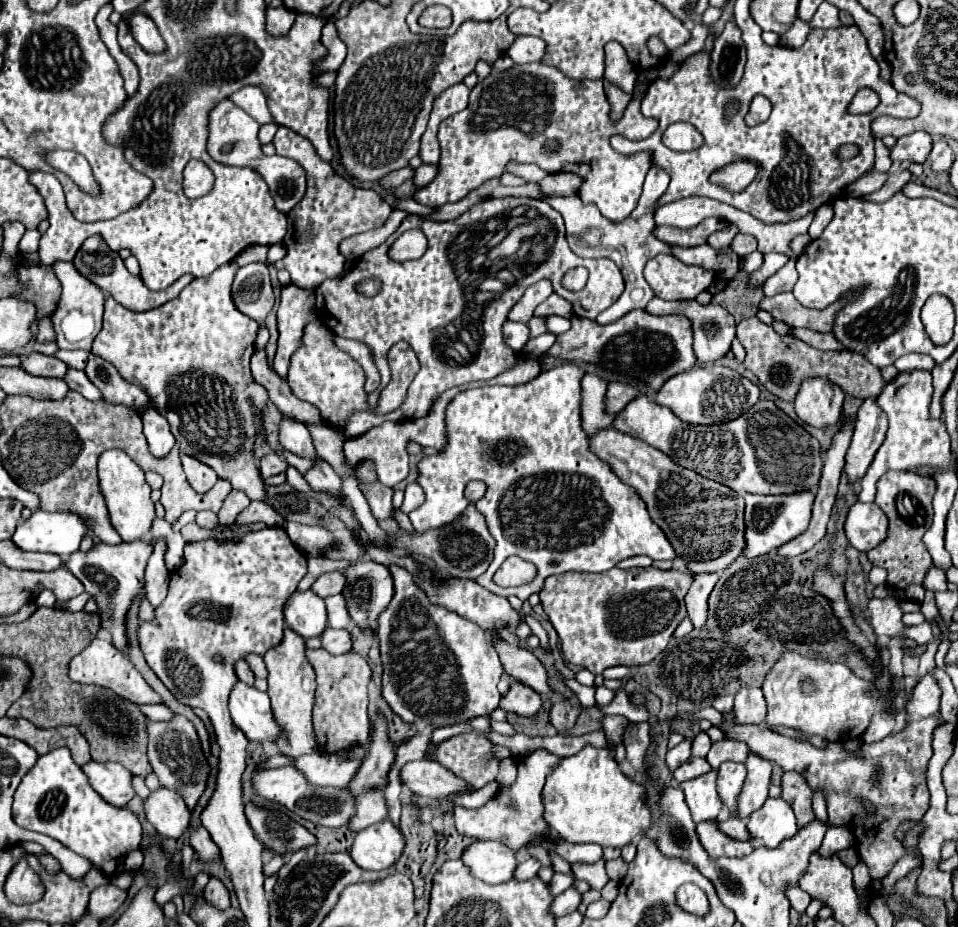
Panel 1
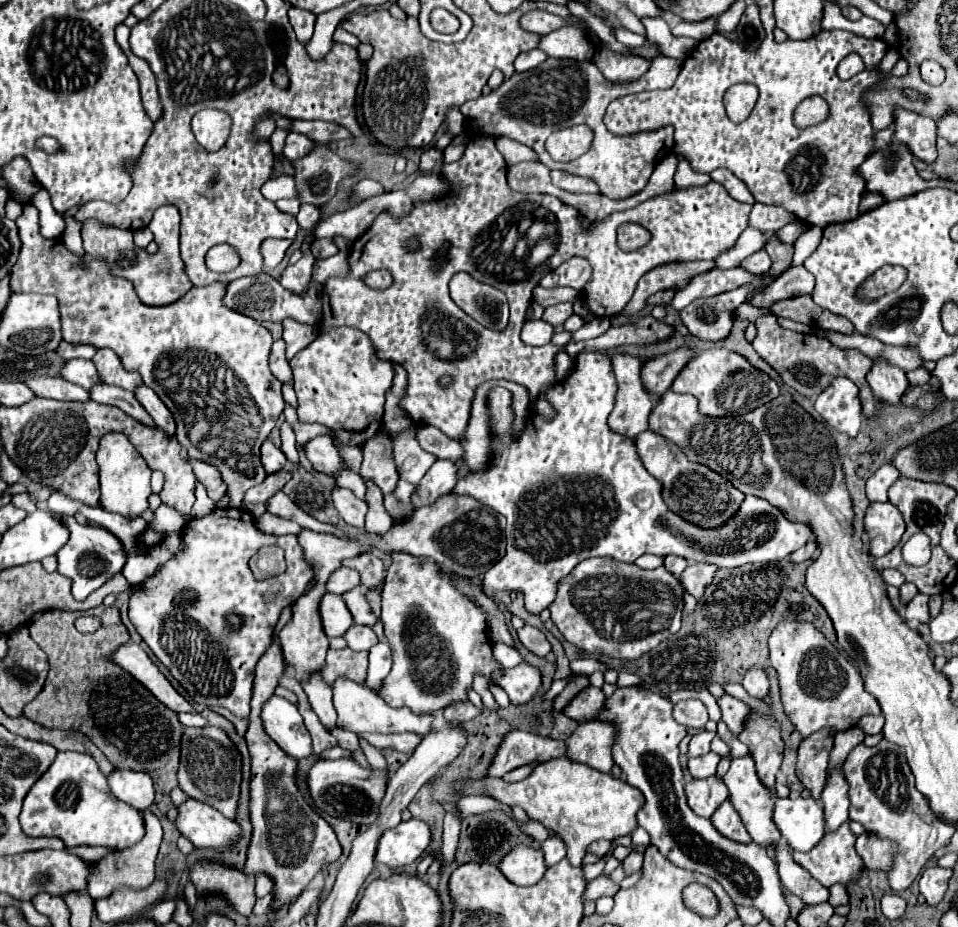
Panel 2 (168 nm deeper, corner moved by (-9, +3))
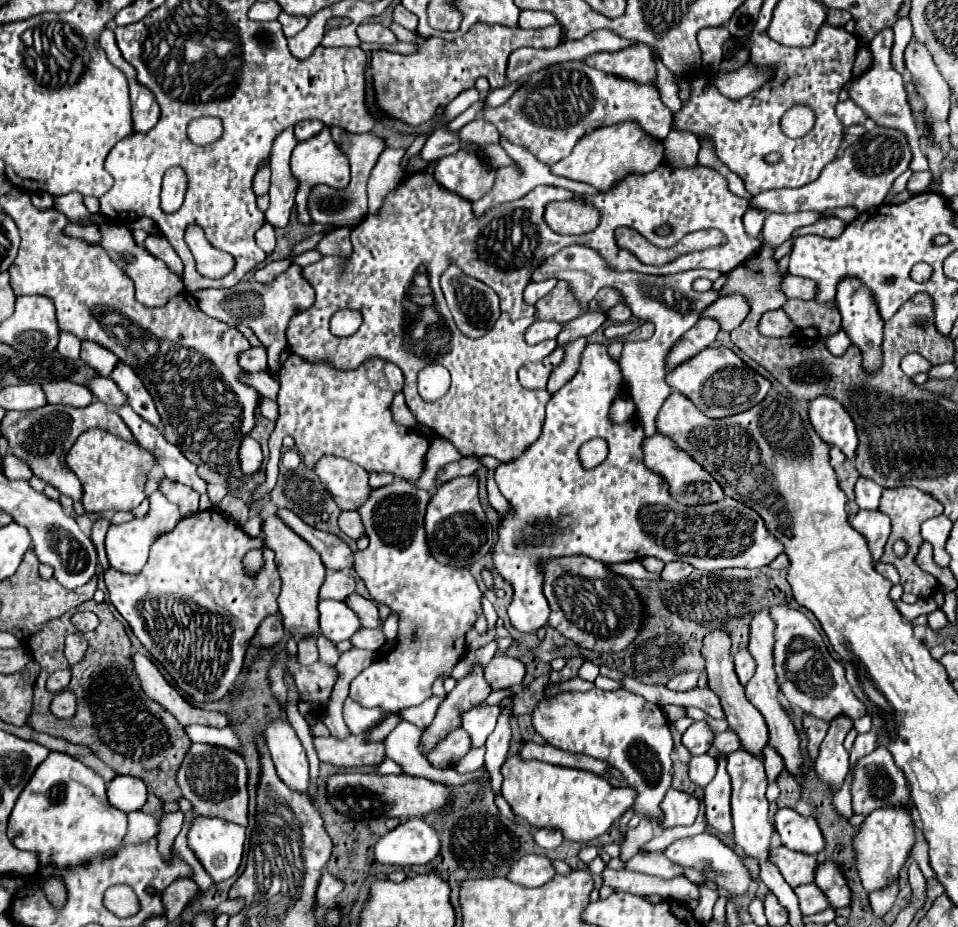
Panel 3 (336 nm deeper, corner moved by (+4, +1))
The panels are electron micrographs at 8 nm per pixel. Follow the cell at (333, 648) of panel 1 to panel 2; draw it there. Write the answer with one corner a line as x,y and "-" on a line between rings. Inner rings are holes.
353,625
349,633
345,633
345,639
353,651
369,651
379,639
371,627

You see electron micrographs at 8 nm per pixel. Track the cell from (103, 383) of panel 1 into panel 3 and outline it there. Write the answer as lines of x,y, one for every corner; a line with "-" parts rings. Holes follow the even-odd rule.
82,341
80,359
84,359
84,363
92,365
92,369
96,369
96,373
102,377
110,377
110,373
114,371
114,367
118,363
116,355
112,355
108,349
104,349
102,345
92,343
92,341

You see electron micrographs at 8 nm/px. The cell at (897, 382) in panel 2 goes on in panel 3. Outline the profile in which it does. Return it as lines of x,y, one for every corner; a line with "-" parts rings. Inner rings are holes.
844,279
838,285
836,301
838,301
838,311
842,315
842,329
848,333
852,345
860,347
860,351
862,351
864,373
876,375
880,369
880,363
882,363
882,339
884,339
882,327
884,327
884,321
880,321
872,293
858,279

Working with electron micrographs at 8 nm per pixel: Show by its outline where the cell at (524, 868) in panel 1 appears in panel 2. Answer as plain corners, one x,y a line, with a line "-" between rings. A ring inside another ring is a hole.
551,835
545,843
543,843
543,853
545,853
545,863
551,867
551,865
555,865
557,861
561,861
565,855
567,855
567,847
565,847
565,843
563,843
563,839
561,837
557,837
557,835

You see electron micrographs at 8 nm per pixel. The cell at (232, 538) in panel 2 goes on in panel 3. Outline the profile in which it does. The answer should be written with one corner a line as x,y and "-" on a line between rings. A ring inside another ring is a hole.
208,509
182,517
168,535
162,535
152,545
148,563
140,573
130,575
116,569
108,569
104,573
104,581
116,611
128,621
134,635
148,649
148,653
176,681
178,689
184,691
194,703
220,701
234,687
234,681
244,663
246,647
254,637
258,625
268,615
278,613
276,599
280,593
280,575
274,563
272,549
264,547
262,537
254,539
246,535
218,509
-
260,547
266,565
256,577
248,577
242,569
242,557
246,555
246,551

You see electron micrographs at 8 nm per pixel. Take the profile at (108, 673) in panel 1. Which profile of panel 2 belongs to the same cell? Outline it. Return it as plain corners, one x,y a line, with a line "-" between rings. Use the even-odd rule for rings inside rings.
129,643
117,649
113,661
117,661
117,665
121,665
127,673
137,677
137,681
141,681
141,685
145,685
171,711
197,713
193,705
183,695
177,693
177,689
169,683
169,679
159,671
159,667
149,659
149,655
137,643

